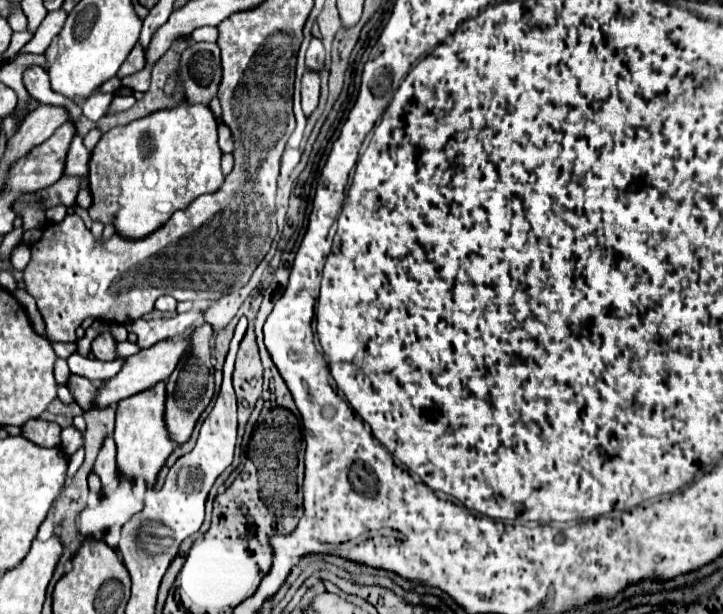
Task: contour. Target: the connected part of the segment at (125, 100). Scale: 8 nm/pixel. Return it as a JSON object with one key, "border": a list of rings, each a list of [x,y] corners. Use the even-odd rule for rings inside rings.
{"border":[[[115,95],[114,99],[110,104],[110,108],[108,109],[108,113],[117,113],[121,111],[125,111],[131,108],[135,103],[136,99],[134,96],[123,96],[123,95]]]}

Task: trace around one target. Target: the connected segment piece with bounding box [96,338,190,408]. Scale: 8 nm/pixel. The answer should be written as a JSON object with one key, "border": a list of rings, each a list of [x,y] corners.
{"border":[[[180,338],[180,340],[162,340],[146,350],[140,350],[138,354],[126,358],[122,370],[108,382],[104,382],[104,388],[98,390],[98,396],[96,396],[96,406],[98,408],[106,408],[118,400],[124,400],[124,398],[130,398],[138,392],[144,392],[144,390],[150,390],[152,386],[156,386],[156,382],[164,382],[172,370],[178,366],[180,358],[190,350],[190,338]]]}

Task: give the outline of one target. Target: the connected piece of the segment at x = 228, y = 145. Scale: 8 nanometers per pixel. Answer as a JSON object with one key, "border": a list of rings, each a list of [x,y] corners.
{"border":[[[220,124],[218,126],[218,136],[220,136],[220,148],[222,148],[222,152],[232,152],[234,150],[234,140],[232,140],[232,134],[230,134],[228,126]]]}

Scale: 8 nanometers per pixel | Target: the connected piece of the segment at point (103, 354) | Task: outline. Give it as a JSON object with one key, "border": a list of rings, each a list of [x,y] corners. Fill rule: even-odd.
{"border":[[[102,332],[94,342],[92,342],[92,354],[98,358],[98,360],[116,360],[120,358],[118,352],[116,352],[116,340],[110,332]]]}

